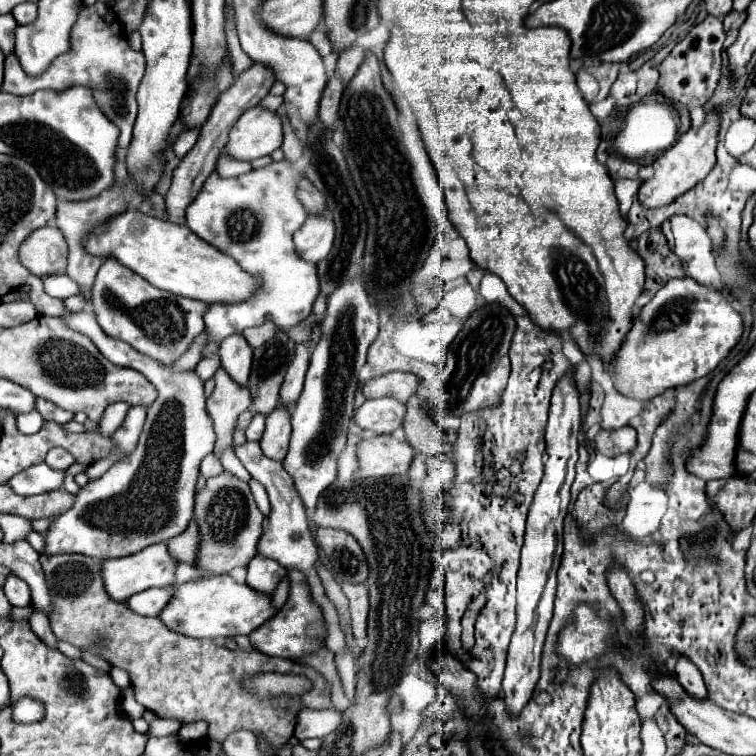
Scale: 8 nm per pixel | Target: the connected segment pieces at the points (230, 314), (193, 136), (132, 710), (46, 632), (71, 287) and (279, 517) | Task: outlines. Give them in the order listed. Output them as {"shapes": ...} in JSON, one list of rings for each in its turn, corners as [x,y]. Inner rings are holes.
{"shapes":[[[[288,161],[272,163],[264,169],[254,169],[246,175],[220,179],[212,173],[196,201],[186,209],[186,227],[202,241],[214,245],[218,251],[230,255],[238,265],[250,273],[258,283],[250,299],[242,303],[210,303],[204,313],[206,329],[210,331],[210,345],[204,357],[218,351],[218,343],[248,327],[256,327],[270,317],[276,327],[290,329],[312,313],[318,297],[316,265],[298,257],[292,235],[306,221],[308,213],[296,199],[296,181],[302,177]]],[[[198,127],[198,129],[188,129],[186,133],[182,133],[180,139],[174,143],[174,153],[176,153],[178,157],[184,157],[184,155],[194,147],[198,135],[200,135],[200,127]]],[[[128,687],[128,689],[122,691],[122,711],[126,713],[128,719],[138,719],[138,717],[142,717],[142,713],[146,711],[146,709],[144,709],[142,705],[138,705],[138,701],[134,699],[132,687]]],[[[32,611],[30,629],[32,629],[38,637],[42,637],[42,641],[44,641],[46,645],[50,645],[50,649],[56,649],[56,647],[58,647],[58,639],[54,637],[54,633],[52,633],[52,629],[50,629],[48,623],[50,623],[50,621],[48,621],[48,617],[46,617],[44,613]]],[[[66,275],[44,277],[44,289],[48,295],[54,295],[58,299],[68,299],[70,295],[80,295],[78,285],[74,285],[74,281],[70,281]]],[[[246,441],[244,445],[236,447],[234,449],[236,457],[242,461],[242,465],[248,469],[248,473],[258,479],[266,491],[268,491],[268,497],[270,497],[270,515],[266,519],[266,531],[264,535],[260,537],[258,541],[258,555],[262,557],[268,557],[268,559],[274,559],[278,561],[282,567],[286,569],[298,569],[302,573],[306,573],[306,579],[310,583],[311,593],[313,599],[321,606],[325,622],[328,626],[328,641],[326,641],[326,647],[332,651],[332,653],[338,653],[342,647],[344,647],[344,633],[339,624],[339,616],[336,611],[335,605],[328,599],[325,594],[325,589],[320,583],[320,577],[316,573],[316,561],[318,561],[318,547],[316,543],[312,545],[312,533],[308,529],[308,521],[306,521],[306,509],[302,505],[302,499],[298,497],[296,489],[294,489],[294,481],[292,477],[284,471],[282,463],[278,461],[272,461],[268,457],[264,457],[262,449],[258,443],[254,441]]]]}

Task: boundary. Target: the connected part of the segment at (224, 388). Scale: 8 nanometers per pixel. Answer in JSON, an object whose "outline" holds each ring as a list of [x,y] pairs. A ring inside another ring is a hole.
{"outline":[[[220,369],[220,377],[216,375],[216,387],[212,395],[206,399],[206,411],[214,423],[216,445],[214,455],[220,459],[224,449],[234,447],[234,429],[238,415],[252,405],[252,397],[248,389],[238,387],[224,369]]]}

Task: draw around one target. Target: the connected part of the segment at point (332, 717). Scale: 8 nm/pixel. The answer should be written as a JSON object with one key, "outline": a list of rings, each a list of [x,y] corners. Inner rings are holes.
{"outline":[[[302,709],[296,717],[296,739],[326,737],[342,723],[342,713],[336,709]]]}

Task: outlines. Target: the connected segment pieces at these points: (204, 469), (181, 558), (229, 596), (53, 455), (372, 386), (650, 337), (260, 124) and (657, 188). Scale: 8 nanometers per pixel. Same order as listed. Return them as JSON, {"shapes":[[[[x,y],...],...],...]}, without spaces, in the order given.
{"shapes":[[[[204,459],[200,465],[200,475],[202,477],[214,477],[216,473],[222,473],[222,465],[218,459]]],[[[192,521],[184,533],[170,539],[168,549],[178,563],[194,565],[194,553],[198,553],[198,523]]],[[[228,575],[198,577],[186,583],[176,583],[170,589],[174,589],[174,597],[170,597],[170,605],[166,605],[166,609],[162,609],[162,615],[158,617],[164,621],[164,625],[182,635],[200,639],[250,635],[256,627],[260,627],[274,615],[270,597],[254,593],[248,585],[240,585]]],[[[58,447],[58,449],[50,449],[50,453],[46,455],[46,463],[56,471],[64,471],[74,463],[74,457],[70,457],[70,453],[66,453],[66,449]]],[[[386,373],[374,381],[368,381],[364,385],[366,399],[378,399],[378,397],[394,397],[402,403],[408,403],[410,397],[416,395],[420,387],[420,379],[412,373]]],[[[680,277],[668,281],[634,317],[634,325],[608,371],[622,395],[642,401],[654,399],[666,389],[688,385],[714,371],[740,341],[742,331],[744,323],[726,299],[724,289],[712,289],[692,277]]],[[[262,107],[248,109],[234,129],[224,153],[238,161],[254,161],[264,155],[272,155],[282,145],[282,123],[276,113]]],[[[710,111],[706,113],[706,119],[700,127],[690,127],[684,135],[680,135],[680,139],[676,141],[676,145],[668,151],[664,151],[656,161],[654,161],[654,177],[646,179],[640,185],[638,191],[638,199],[644,207],[662,207],[674,201],[674,197],[682,195],[684,191],[688,191],[690,187],[694,187],[696,183],[700,183],[710,169],[714,167],[716,161],[716,145],[718,145],[718,129],[720,129],[720,117],[718,111]]]]}

